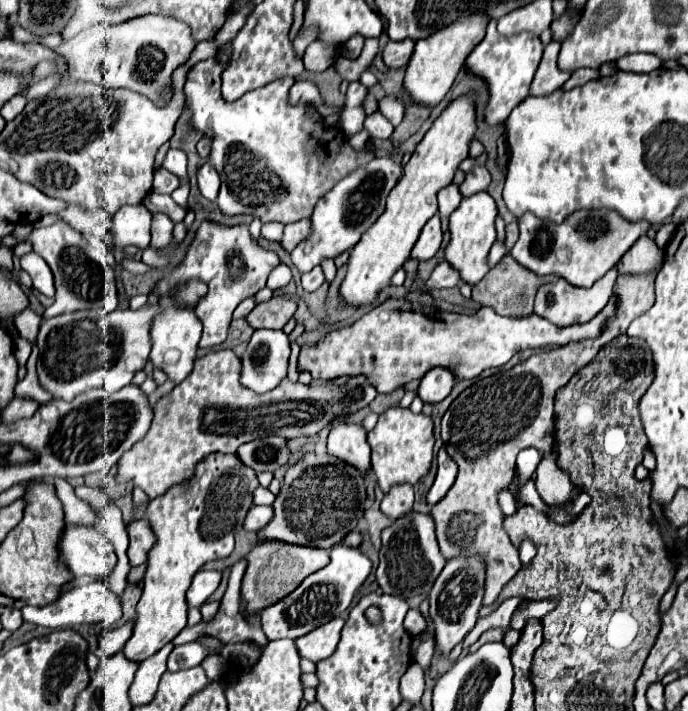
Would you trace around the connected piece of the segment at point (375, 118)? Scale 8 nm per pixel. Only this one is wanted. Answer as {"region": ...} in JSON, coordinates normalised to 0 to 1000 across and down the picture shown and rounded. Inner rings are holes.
{"region":[[[548,155],[545,159],[532,165],[529,179],[536,187],[538,194],[564,195],[571,187],[571,176]]]}

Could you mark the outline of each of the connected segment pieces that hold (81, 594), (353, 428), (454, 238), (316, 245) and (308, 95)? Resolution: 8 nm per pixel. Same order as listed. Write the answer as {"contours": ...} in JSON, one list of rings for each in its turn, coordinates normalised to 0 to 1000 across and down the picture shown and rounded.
{"contours":[[[[132,819],[132,821],[124,821],[124,824],[115,824],[115,827],[106,827],[100,833],[94,833],[86,844],[80,844],[77,850],[68,850],[63,855],[51,855],[51,852],[36,852],[31,855],[33,861],[33,872],[39,875],[48,875],[48,878],[57,878],[57,880],[68,880],[68,883],[77,883],[77,886],[86,886],[86,883],[112,883],[118,878],[167,878],[179,861],[176,861],[176,841],[161,833],[150,819]]],[[[490,596],[475,622],[475,636],[493,647],[504,647],[513,658],[522,658],[522,664],[533,667],[539,661],[536,650],[536,624],[531,619],[533,608],[525,596]]],[[[693,270],[688,276],[679,276],[670,281],[667,293],[653,304],[653,326],[656,340],[647,349],[650,366],[667,380],[670,394],[679,399],[693,399],[708,383],[708,357],[717,346],[722,326],[719,326],[719,307],[722,307],[722,287],[711,270]]],[[[565,219],[542,222],[533,233],[519,236],[496,256],[490,256],[458,290],[455,295],[455,326],[443,335],[426,354],[423,366],[435,377],[435,383],[449,383],[469,363],[487,363],[490,357],[513,349],[525,329],[557,301],[560,278],[565,267],[577,259],[583,248],[583,233],[577,233]]],[[[432,113],[432,115],[423,121],[420,141],[423,141],[426,146],[435,146],[435,143],[438,143],[438,146],[455,143],[471,166],[483,160],[494,162],[497,155],[496,152],[487,155],[485,152],[475,149],[475,146],[469,143],[469,138],[467,138],[461,121],[458,121],[455,115],[449,115],[449,113]]]]}

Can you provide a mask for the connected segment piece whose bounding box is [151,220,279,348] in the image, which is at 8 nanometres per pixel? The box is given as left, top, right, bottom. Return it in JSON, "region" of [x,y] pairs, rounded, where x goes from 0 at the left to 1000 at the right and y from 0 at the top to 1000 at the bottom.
{"region":[[[295,309],[281,340],[275,343],[269,363],[260,374],[254,374],[240,391],[234,391],[225,405],[222,416],[243,416],[257,402],[272,399],[278,394],[292,394],[304,402],[304,411],[289,419],[286,425],[286,444],[295,453],[295,473],[289,487],[307,489],[327,478],[330,461],[336,453],[336,442],[344,433],[344,428],[362,416],[371,416],[374,408],[385,405],[388,388],[394,380],[406,371],[406,360],[397,352],[382,349],[362,326],[359,315],[344,318],[324,318],[310,309]]]}

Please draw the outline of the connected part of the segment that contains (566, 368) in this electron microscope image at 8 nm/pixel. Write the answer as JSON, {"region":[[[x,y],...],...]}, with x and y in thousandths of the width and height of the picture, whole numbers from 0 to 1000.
{"region":[[[952,383],[932,388],[900,388],[894,414],[900,419],[897,444],[882,453],[876,470],[865,478],[830,481],[798,495],[778,498],[743,520],[722,523],[711,532],[702,532],[673,549],[641,591],[641,616],[647,622],[650,639],[664,650],[667,667],[656,692],[638,709],[629,712],[626,723],[632,729],[635,762],[647,788],[661,782],[696,782],[706,795],[702,852],[719,847],[731,824],[749,810],[757,797],[754,776],[743,765],[737,748],[731,745],[731,720],[722,709],[722,689],[740,684],[746,669],[746,655],[751,636],[757,630],[778,627],[786,639],[786,650],[779,660],[779,688],[792,709],[801,712],[798,729],[813,737],[826,737],[836,724],[818,720],[818,709],[830,695],[836,700],[836,684],[827,675],[827,667],[813,661],[810,641],[804,636],[807,624],[807,591],[804,591],[804,557],[807,549],[821,543],[836,523],[859,509],[868,495],[888,481],[894,473],[906,470],[917,450],[940,439],[952,425],[949,411]]]}

